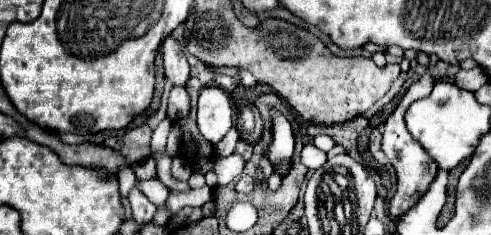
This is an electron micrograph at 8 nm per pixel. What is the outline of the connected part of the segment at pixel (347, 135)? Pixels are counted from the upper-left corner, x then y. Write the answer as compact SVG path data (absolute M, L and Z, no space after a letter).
M353 118L351 122L343 122L343 124L335 124L335 126L315 126L315 124L309 124L307 132L311 136L319 136L319 134L327 134L331 136L337 144L341 144L347 154L357 160L357 162L363 162L361 154L357 152L357 136L361 130L365 130L369 126L369 122L365 118Z

